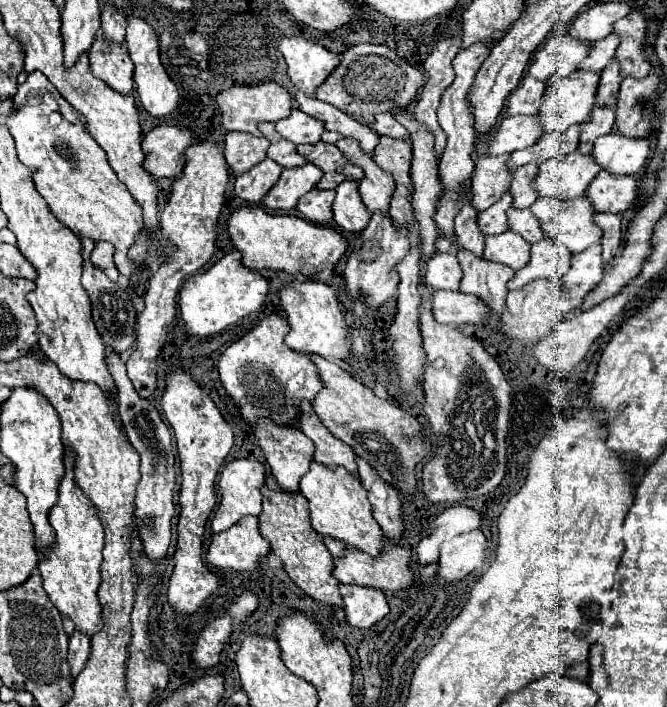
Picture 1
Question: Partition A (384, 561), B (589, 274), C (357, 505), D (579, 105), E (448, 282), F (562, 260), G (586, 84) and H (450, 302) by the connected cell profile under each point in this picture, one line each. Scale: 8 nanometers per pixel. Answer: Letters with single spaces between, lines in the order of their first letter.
A
B
C
D G
E
F
H

